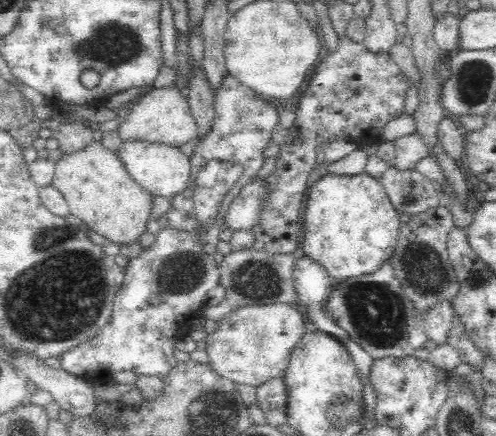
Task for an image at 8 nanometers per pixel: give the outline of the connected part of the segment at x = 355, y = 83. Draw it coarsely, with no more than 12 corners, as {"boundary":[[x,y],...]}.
{"boundary":[[336,18],[249,230],[299,255],[320,144],[380,143],[408,79]]}

